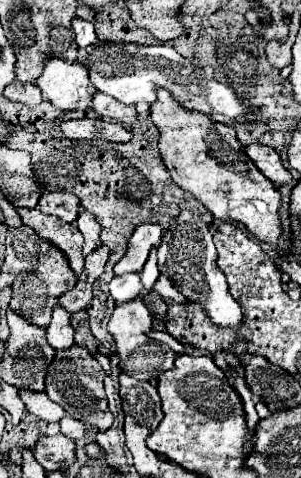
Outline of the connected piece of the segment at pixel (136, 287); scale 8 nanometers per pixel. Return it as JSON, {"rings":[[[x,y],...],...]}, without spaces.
{"rings":[[[128,273],[114,277],[110,283],[110,295],[114,297],[116,303],[126,303],[130,299],[138,299],[144,295],[144,285],[140,281],[140,273]]]}

